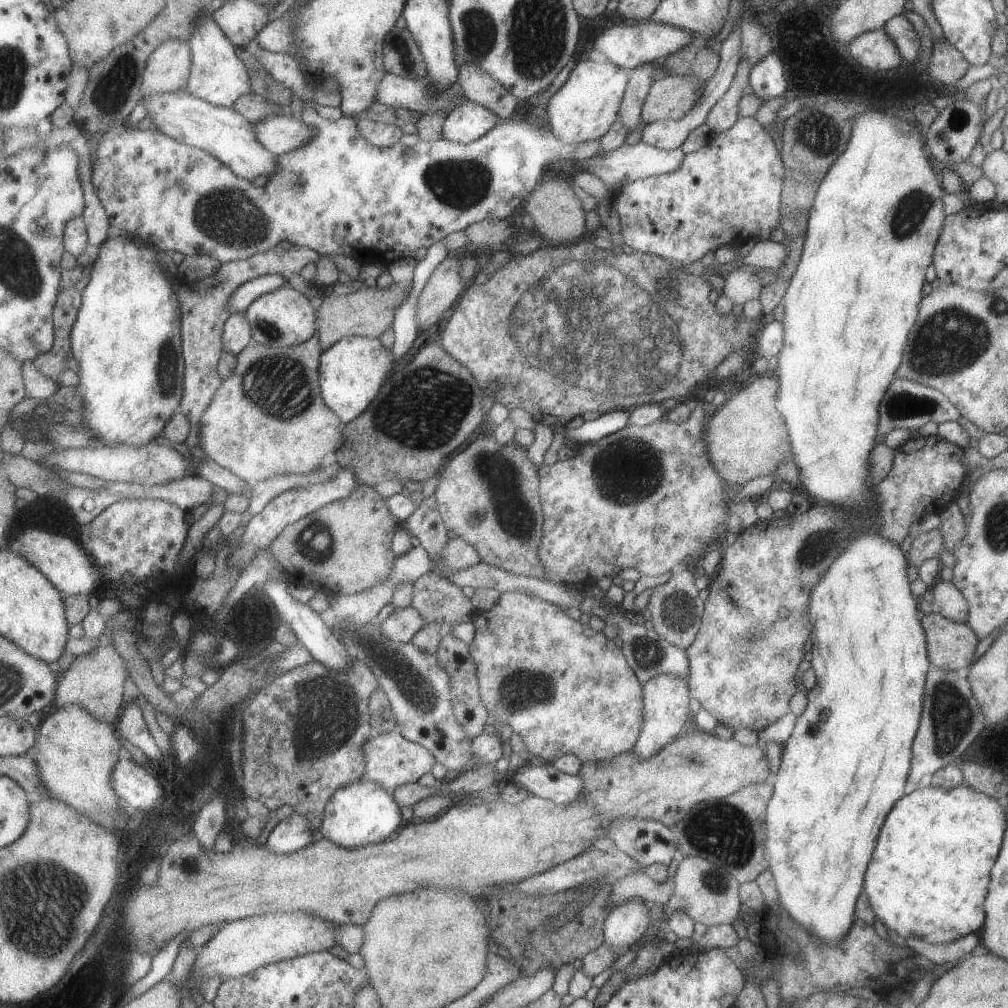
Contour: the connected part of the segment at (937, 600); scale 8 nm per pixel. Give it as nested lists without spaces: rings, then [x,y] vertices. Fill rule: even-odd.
[[[951,581],[937,582],[932,589],[932,612],[947,617],[956,623],[965,623],[968,619],[968,602],[953,586]]]

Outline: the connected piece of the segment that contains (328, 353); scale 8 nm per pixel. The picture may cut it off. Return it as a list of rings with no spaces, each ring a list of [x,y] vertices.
[[[345,337],[323,352],[320,383],[327,406],[334,410],[343,424],[359,418],[377,398],[386,378],[393,372],[397,357],[393,349],[385,348],[379,338]]]

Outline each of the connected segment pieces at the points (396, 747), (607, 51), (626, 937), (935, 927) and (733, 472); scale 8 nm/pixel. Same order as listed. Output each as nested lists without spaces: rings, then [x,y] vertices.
[[[399,730],[375,735],[365,745],[365,754],[367,764],[364,778],[378,782],[390,791],[405,783],[417,783],[417,780],[421,780],[427,772],[433,770],[438,761],[428,748],[405,738]]]
[[[635,22],[631,25],[621,24],[607,28],[605,32],[595,38],[593,43],[593,57],[609,60],[624,69],[634,69],[643,63],[659,63],[666,56],[678,51],[680,48],[691,45],[695,39],[689,32],[681,27],[670,25],[669,23],[645,23]]]
[[[633,897],[613,907],[603,923],[604,946],[618,958],[640,939],[650,926],[646,902]]]
[[[964,782],[955,788],[917,788],[903,795],[889,810],[868,862],[863,890],[873,914],[887,930],[907,938],[916,936],[931,944],[945,944],[983,926],[983,901],[989,868],[1001,850],[1006,827],[1002,804],[989,795],[970,789]]]
[[[774,373],[761,374],[761,378],[740,389],[725,400],[707,422],[704,443],[708,459],[724,484],[745,484],[758,476],[776,476],[777,464],[789,460],[789,442],[783,418],[775,408],[777,382]]]

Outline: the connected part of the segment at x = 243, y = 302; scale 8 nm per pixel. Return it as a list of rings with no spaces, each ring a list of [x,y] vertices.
[[[268,274],[242,284],[230,298],[230,313],[245,313],[254,300],[285,286],[286,280],[286,275]]]

